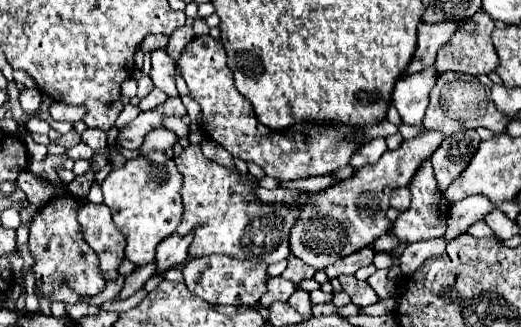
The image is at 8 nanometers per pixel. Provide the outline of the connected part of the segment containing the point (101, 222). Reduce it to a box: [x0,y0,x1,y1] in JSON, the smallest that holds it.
[79,200,123,280]

